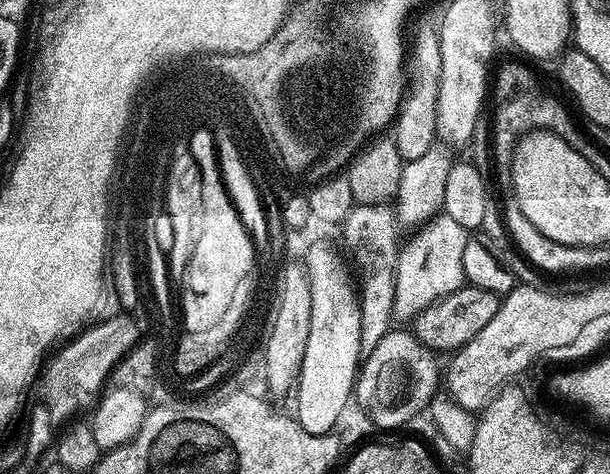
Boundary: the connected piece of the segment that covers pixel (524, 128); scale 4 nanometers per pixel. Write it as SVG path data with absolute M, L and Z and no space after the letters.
M504 63L495 68L490 83L491 98L496 98L496 108L490 114L490 155L500 167L507 168L521 135L535 129L540 123L573 123L570 112L552 95L540 88L536 75L524 63Z

